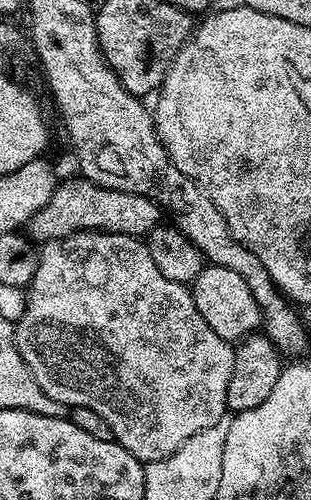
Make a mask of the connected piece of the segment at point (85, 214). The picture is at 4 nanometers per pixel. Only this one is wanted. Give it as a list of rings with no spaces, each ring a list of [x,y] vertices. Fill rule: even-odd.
[[[73,175],[67,181],[59,180],[52,191],[52,199],[32,215],[28,236],[35,243],[55,241],[77,233],[123,233],[142,239],[163,220],[164,210],[144,195],[132,195],[128,191],[116,191],[112,187],[100,187],[81,175]]]

